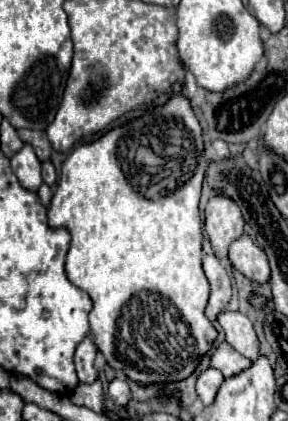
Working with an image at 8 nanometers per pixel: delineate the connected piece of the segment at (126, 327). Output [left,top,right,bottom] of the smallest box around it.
[49,85,217,385]

